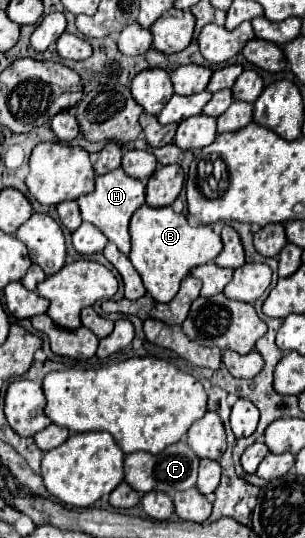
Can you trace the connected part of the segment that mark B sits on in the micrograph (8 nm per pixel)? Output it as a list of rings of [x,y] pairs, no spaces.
[[[143,204],[131,218],[129,234],[131,234],[129,260],[139,272],[147,292],[155,298],[155,302],[169,302],[177,294],[181,280],[195,266],[213,262],[223,248],[219,234],[215,234],[209,226],[191,226],[187,218],[183,214],[175,214],[171,206],[151,208]]]

